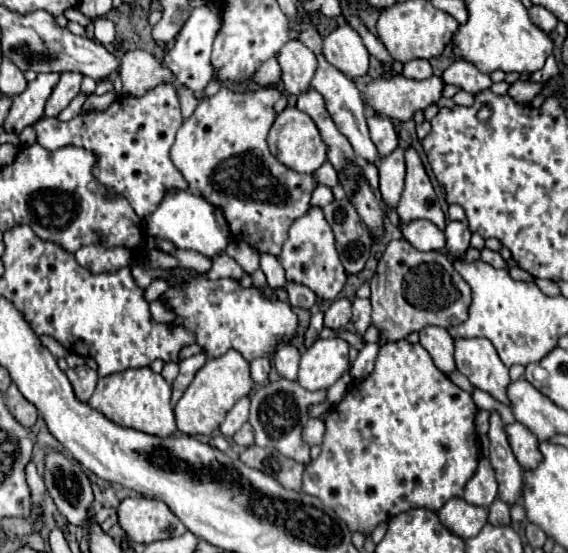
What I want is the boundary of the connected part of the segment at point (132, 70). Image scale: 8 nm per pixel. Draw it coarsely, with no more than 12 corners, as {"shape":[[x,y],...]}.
{"shape":[[150,53],[122,55],[122,93],[144,95],[152,81],[168,79]]}

